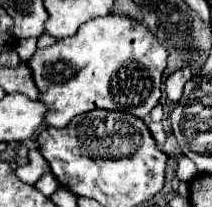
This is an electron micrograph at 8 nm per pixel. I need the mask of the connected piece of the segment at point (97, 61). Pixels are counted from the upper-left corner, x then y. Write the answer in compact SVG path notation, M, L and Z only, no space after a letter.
M105 16L105 18L93 18L77 30L75 36L57 40L53 46L35 50L33 58L27 58L25 64L29 66L33 80L39 90L39 102L45 104L45 122L49 126L67 126L69 120L77 114L95 110L95 108L105 108L105 110L123 110L139 118L147 118L149 112L155 108L155 104L161 98L161 74L165 70L165 60L167 52L165 48L157 42L149 30L127 18L127 16Z

